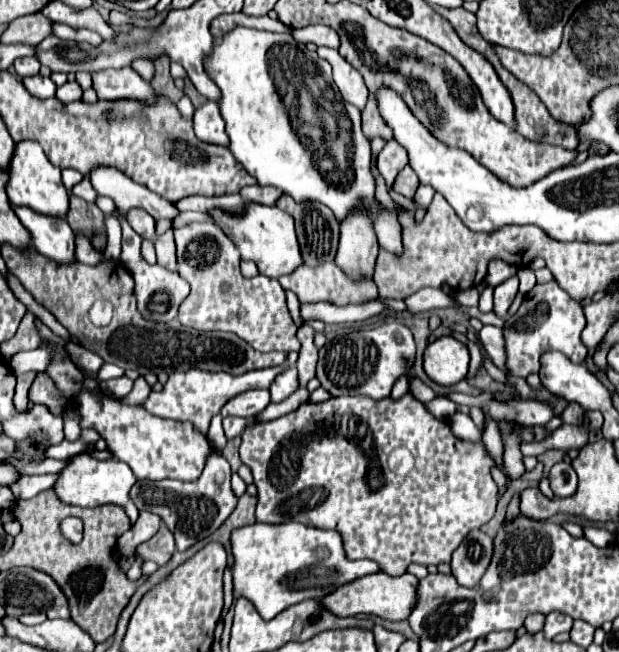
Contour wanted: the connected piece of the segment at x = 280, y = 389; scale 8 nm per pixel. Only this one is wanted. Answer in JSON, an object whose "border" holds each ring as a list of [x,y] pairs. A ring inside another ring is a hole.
{"border":[[[288,368],[272,384],[272,402],[282,402],[284,398],[288,398],[298,388],[300,388],[298,372],[296,372],[296,368]]]}

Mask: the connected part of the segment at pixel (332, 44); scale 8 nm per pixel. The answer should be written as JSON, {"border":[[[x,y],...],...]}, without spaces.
{"border":[[[322,24],[292,30],[292,36],[298,42],[314,42],[316,46],[328,46],[328,48],[336,48],[336,50],[340,46],[340,36],[330,26],[322,26]]]}

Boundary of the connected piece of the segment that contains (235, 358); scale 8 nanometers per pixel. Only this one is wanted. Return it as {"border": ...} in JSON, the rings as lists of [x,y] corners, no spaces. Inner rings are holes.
{"border":[[[4,244],[2,246],[2,258],[6,262],[6,266],[10,268],[10,272],[22,282],[22,286],[44,306],[48,308],[56,320],[74,336],[80,338],[80,342],[96,352],[100,358],[104,358],[104,362],[116,364],[124,370],[128,368],[136,368],[138,372],[146,374],[146,372],[182,372],[182,370],[190,370],[190,368],[202,368],[202,370],[210,370],[210,372],[228,372],[228,374],[244,374],[250,370],[258,370],[258,368],[270,368],[270,366],[280,366],[286,360],[286,352],[256,352],[254,348],[250,348],[244,340],[240,340],[236,334],[228,334],[228,332],[198,332],[192,328],[184,328],[178,324],[178,320],[166,322],[166,324],[156,324],[156,322],[148,322],[142,318],[142,314],[136,308],[136,296],[134,296],[134,278],[132,274],[124,268],[124,264],[120,260],[104,260],[100,262],[100,266],[84,266],[78,264],[76,266],[60,266],[58,262],[52,262],[50,258],[44,258],[40,252],[34,250],[34,246],[28,246],[24,250],[18,250],[14,246]],[[96,300],[110,300],[114,304],[114,318],[106,328],[98,328],[88,320],[88,310]]]}

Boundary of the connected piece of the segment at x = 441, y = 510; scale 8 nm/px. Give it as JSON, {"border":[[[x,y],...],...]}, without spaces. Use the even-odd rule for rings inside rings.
{"border":[[[408,392],[406,396],[402,396],[400,400],[392,400],[392,398],[384,398],[384,400],[372,400],[368,396],[340,396],[340,398],[330,398],[328,402],[322,404],[304,404],[300,406],[296,412],[290,412],[286,416],[280,416],[276,420],[270,422],[258,422],[252,424],[244,430],[242,434],[242,444],[240,444],[240,458],[242,462],[252,470],[254,476],[254,484],[258,488],[258,506],[256,506],[256,518],[258,522],[266,522],[266,524],[282,524],[282,522],[302,522],[302,524],[310,524],[310,526],[320,526],[326,530],[336,530],[342,534],[344,538],[344,550],[348,554],[350,560],[356,558],[368,558],[380,564],[380,570],[390,574],[390,576],[400,576],[406,572],[406,568],[414,562],[418,564],[440,564],[440,562],[450,562],[452,552],[456,550],[456,546],[464,540],[464,536],[474,530],[480,528],[482,524],[486,524],[496,510],[496,482],[490,474],[490,470],[496,466],[494,458],[488,454],[484,442],[468,442],[468,440],[460,440],[452,434],[450,424],[444,420],[436,420],[434,416],[430,416],[430,412],[426,412],[426,408],[420,406],[420,402]],[[398,446],[406,446],[412,456],[414,456],[414,468],[410,470],[410,474],[406,476],[396,476],[394,472],[390,472],[388,468],[388,454],[398,448]]]}

